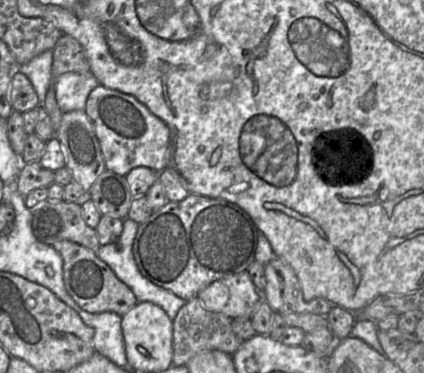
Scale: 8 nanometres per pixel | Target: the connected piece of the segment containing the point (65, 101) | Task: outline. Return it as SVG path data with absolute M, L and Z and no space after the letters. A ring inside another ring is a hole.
M68 72L56 80L56 101L63 113L85 110L90 92L100 83L91 73Z

